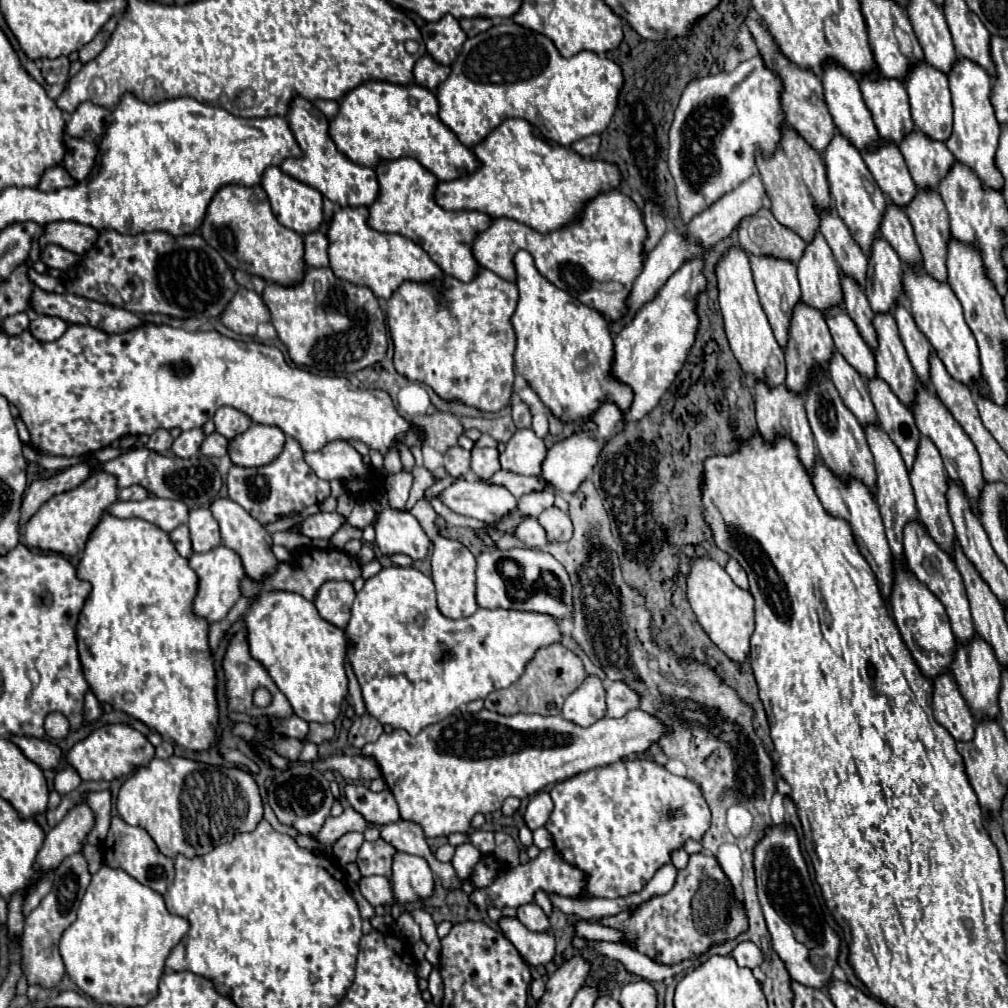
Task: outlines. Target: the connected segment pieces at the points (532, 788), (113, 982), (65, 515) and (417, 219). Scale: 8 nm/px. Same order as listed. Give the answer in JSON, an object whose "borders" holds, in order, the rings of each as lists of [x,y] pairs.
{"borders":[[[[483,709],[473,715],[455,711],[447,719],[425,727],[415,737],[409,735],[405,729],[383,733],[375,743],[367,743],[361,751],[363,755],[373,757],[381,767],[383,779],[399,805],[401,819],[419,823],[425,831],[425,837],[447,837],[451,833],[467,833],[475,813],[493,813],[501,809],[503,801],[511,795],[523,799],[563,779],[585,773],[593,767],[607,767],[629,755],[645,753],[653,743],[659,743],[659,739],[669,733],[671,729],[657,715],[651,715],[641,709],[631,709],[619,719],[603,717],[587,729],[559,715],[543,717],[517,713],[507,717]]],[[[103,865],[81,899],[77,919],[65,929],[59,953],[71,981],[95,1001],[141,1007],[157,995],[165,959],[187,929],[187,919],[171,915],[157,891],[141,885],[123,869]]],[[[93,471],[81,485],[71,491],[51,497],[25,525],[23,543],[41,551],[55,551],[67,557],[73,557],[85,549],[85,543],[93,529],[99,525],[103,513],[109,505],[119,499],[117,477],[107,471]]],[[[411,157],[379,161],[375,173],[379,181],[379,195],[375,203],[369,205],[367,225],[379,233],[397,233],[411,239],[425,253],[429,253],[429,257],[445,275],[451,275],[459,281],[471,281],[479,269],[471,255],[471,243],[477,233],[487,229],[491,217],[479,211],[443,211],[435,199],[431,199],[437,179]]]]}

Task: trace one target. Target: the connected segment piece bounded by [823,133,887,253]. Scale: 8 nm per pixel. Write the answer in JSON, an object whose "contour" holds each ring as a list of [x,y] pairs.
{"contour":[[[835,133],[831,143],[827,145],[827,149],[823,151],[823,161],[825,161],[825,169],[827,169],[827,181],[829,181],[833,207],[837,211],[837,215],[847,223],[853,239],[867,253],[867,247],[871,247],[871,239],[875,239],[875,233],[879,231],[881,217],[885,213],[887,201],[883,197],[883,191],[879,189],[871,171],[863,163],[861,153],[841,133]]]}

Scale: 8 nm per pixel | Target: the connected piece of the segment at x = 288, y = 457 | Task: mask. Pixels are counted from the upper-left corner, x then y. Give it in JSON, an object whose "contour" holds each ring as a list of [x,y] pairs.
{"contour":[[[287,437],[285,445],[283,445],[283,451],[269,465],[255,467],[255,469],[233,465],[229,469],[227,487],[229,487],[229,499],[239,503],[259,523],[275,521],[279,513],[301,511],[307,505],[315,505],[317,495],[331,495],[329,483],[319,479],[311,471],[311,467],[307,467],[307,463],[303,461],[303,449],[291,437]]]}

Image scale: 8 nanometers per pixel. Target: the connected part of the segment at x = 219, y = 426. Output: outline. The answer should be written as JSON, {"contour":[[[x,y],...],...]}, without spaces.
{"contour":[[[219,407],[213,415],[213,423],[215,423],[217,433],[221,433],[227,439],[233,439],[235,435],[249,429],[251,419],[233,407]]]}

